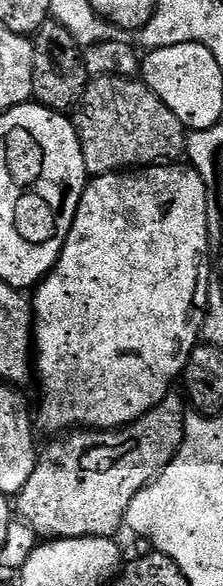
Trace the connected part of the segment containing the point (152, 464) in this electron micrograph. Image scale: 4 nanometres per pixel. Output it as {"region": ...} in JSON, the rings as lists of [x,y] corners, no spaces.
{"region":[[[181,395],[166,396],[148,414],[123,428],[84,428],[70,430],[59,435],[45,449],[41,449],[36,470],[28,478],[28,486],[20,490],[16,497],[16,512],[22,520],[46,540],[67,540],[81,536],[113,537],[114,531],[126,522],[126,511],[132,506],[132,498],[140,494],[161,472],[170,465],[172,458],[180,450],[186,433],[188,404]]]}

